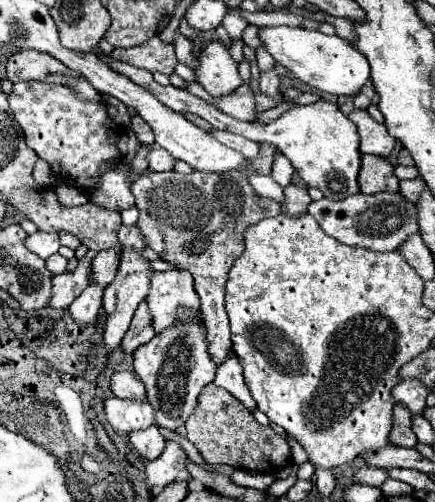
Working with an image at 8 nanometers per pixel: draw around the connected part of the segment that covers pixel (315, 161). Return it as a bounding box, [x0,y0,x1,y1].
[99,56,361,200]

